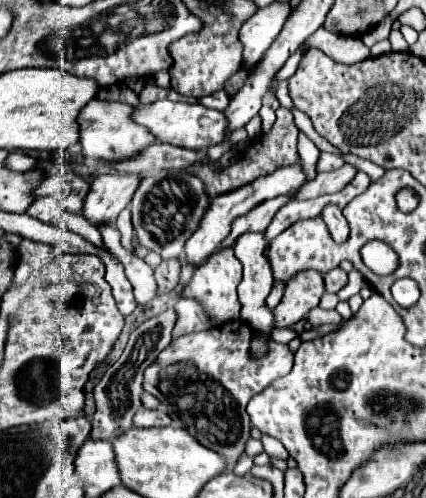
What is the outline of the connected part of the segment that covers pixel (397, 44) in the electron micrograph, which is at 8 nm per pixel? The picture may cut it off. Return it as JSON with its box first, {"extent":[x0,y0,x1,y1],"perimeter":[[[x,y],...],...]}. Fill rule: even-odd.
{"extent":[389,30,409,52],"perimeter":[[[391,30],[389,42],[391,42],[393,52],[407,52],[407,50],[409,50],[409,46],[407,46],[407,42],[405,42],[405,38],[401,36],[401,32],[399,32],[399,30]]]}

